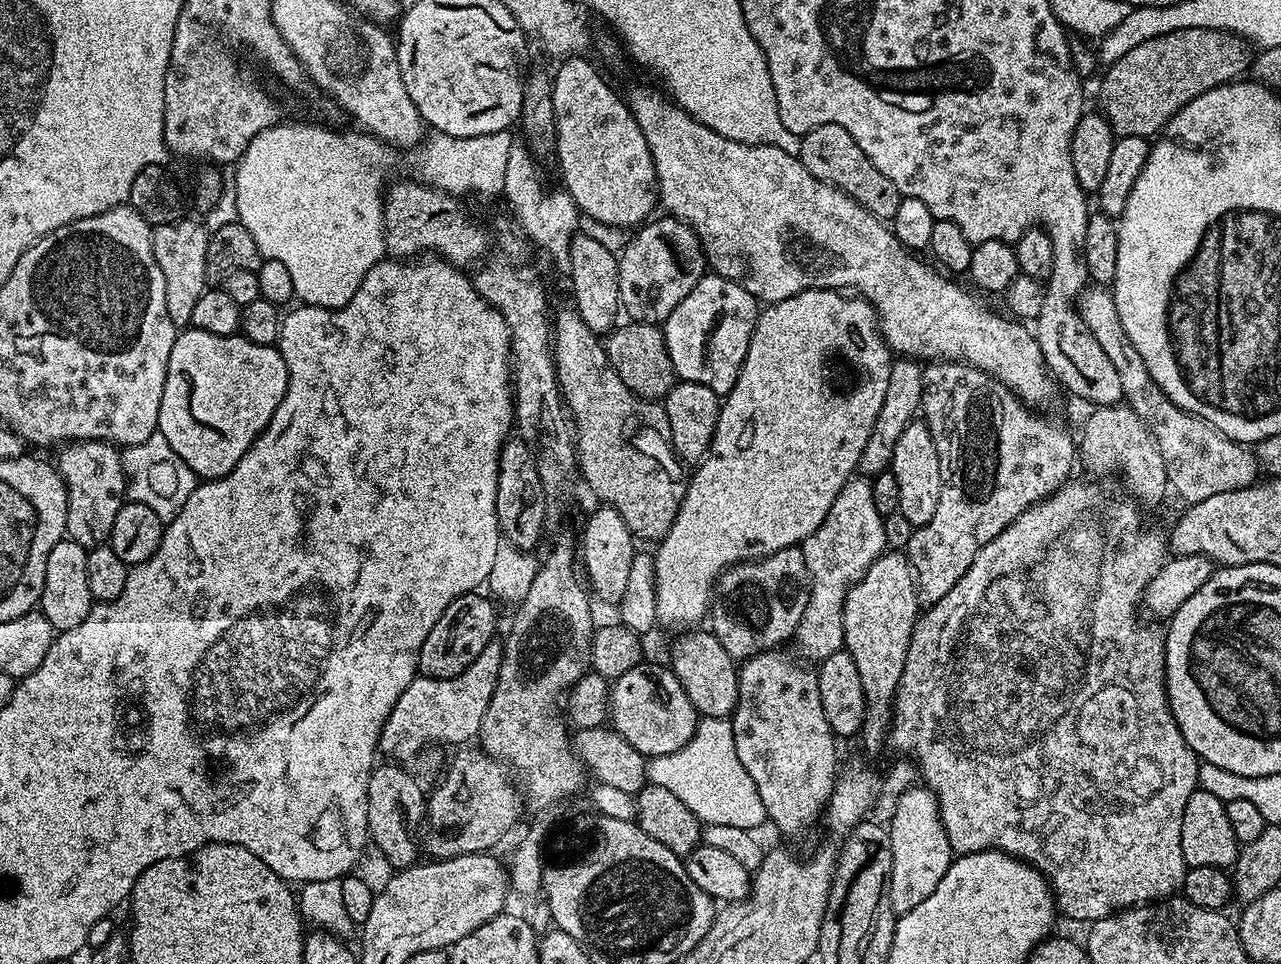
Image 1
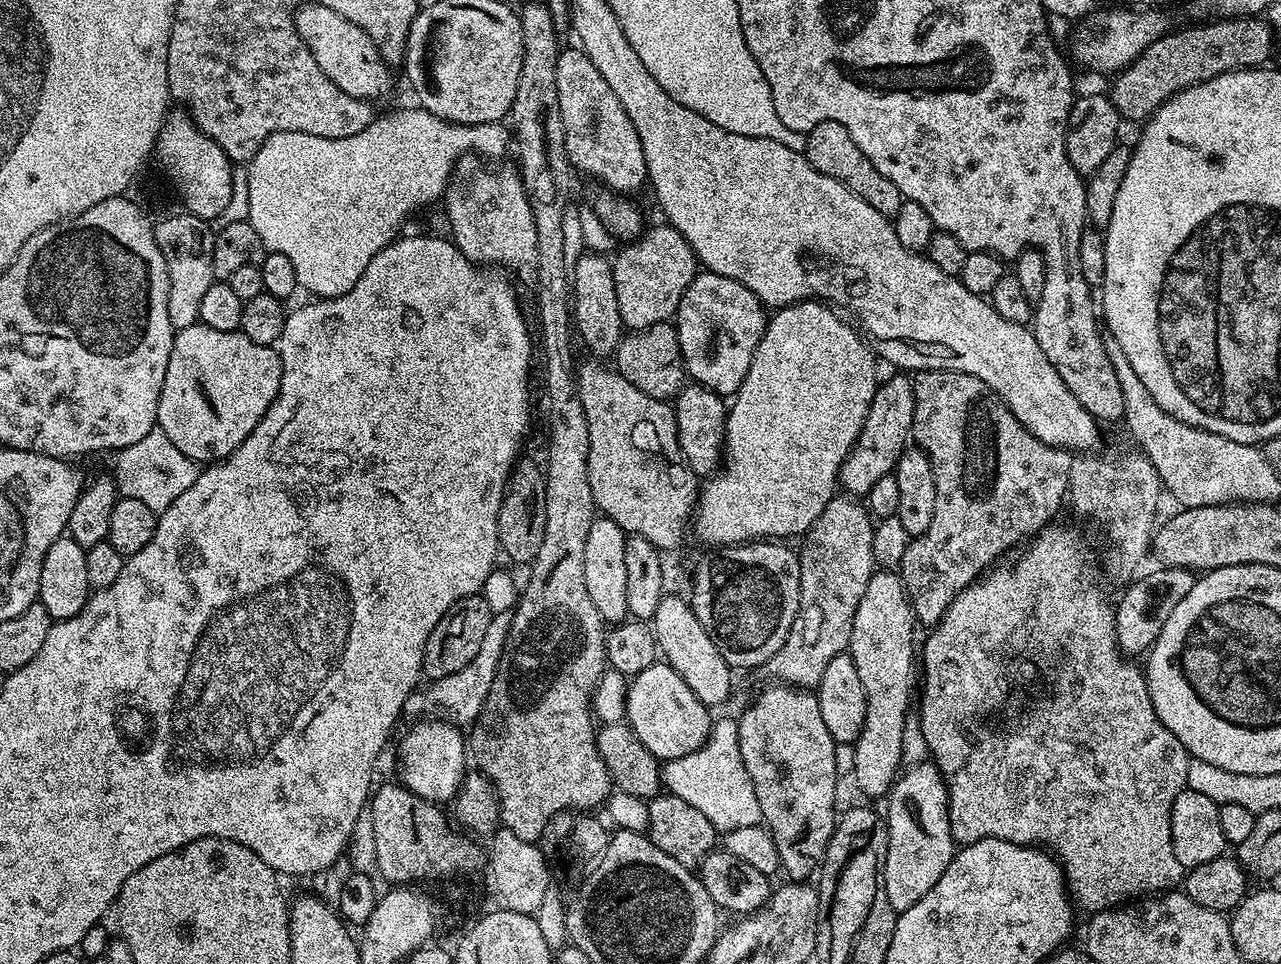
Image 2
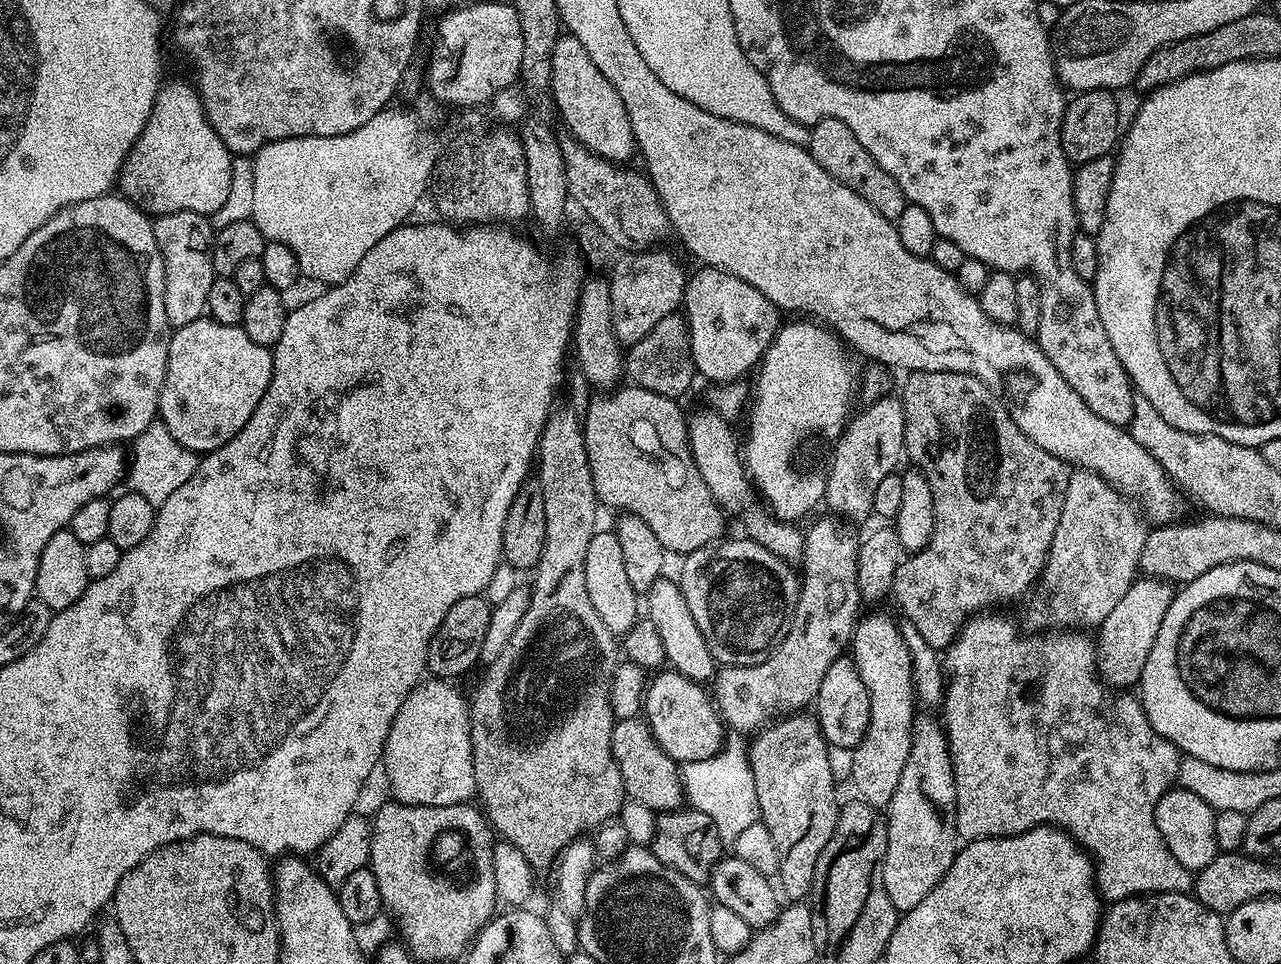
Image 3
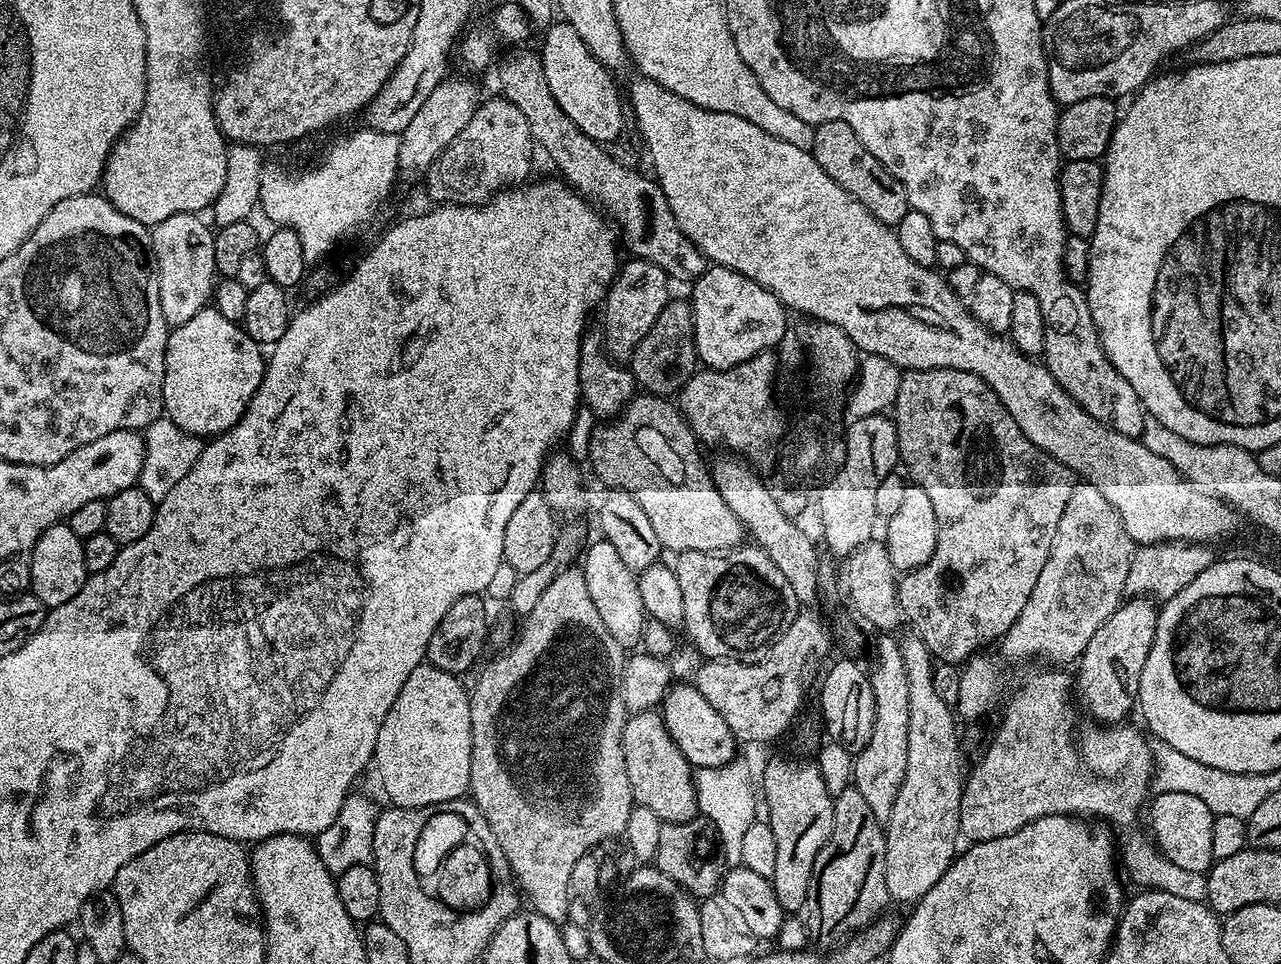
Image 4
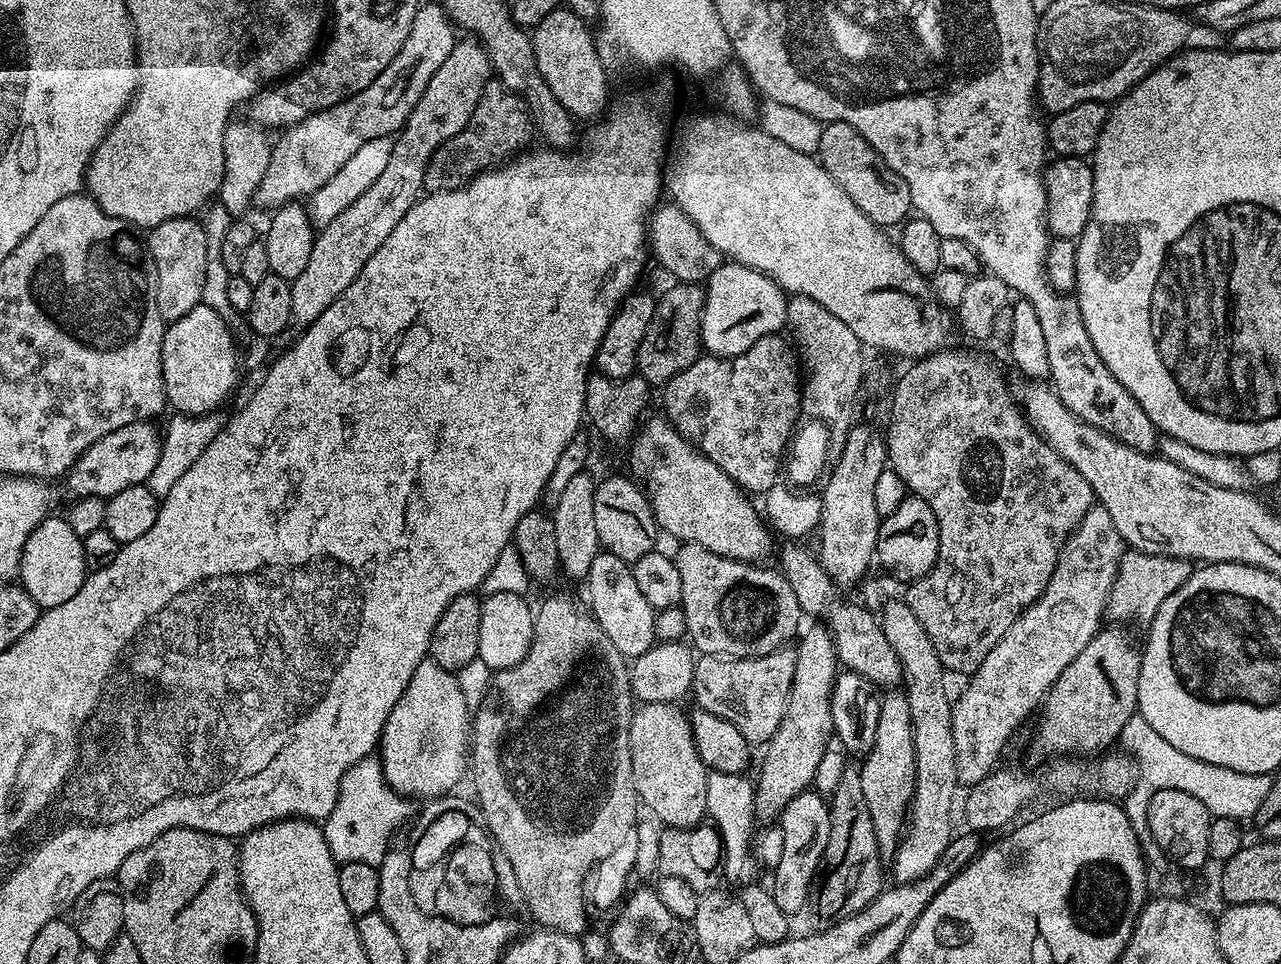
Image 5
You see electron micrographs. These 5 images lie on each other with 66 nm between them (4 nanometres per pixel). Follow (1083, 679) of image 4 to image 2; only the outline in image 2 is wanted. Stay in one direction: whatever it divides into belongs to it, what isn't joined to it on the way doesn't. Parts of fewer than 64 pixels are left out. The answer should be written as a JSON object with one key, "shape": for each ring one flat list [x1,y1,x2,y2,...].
{"shape":[[1156,567,1160,568,1146,573,1141,580,1133,579,1131,581,1133,584,1125,590,1120,604,1115,605,1116,640,1120,644,1121,652,1132,658,1136,658,1139,652,1144,654,1151,649,1153,642,1160,636,1166,618,1170,618,1170,614,1174,611,1174,606,1178,606,1178,602,1182,602,1182,598,1190,594,1190,590,1197,582,1193,569]]}

